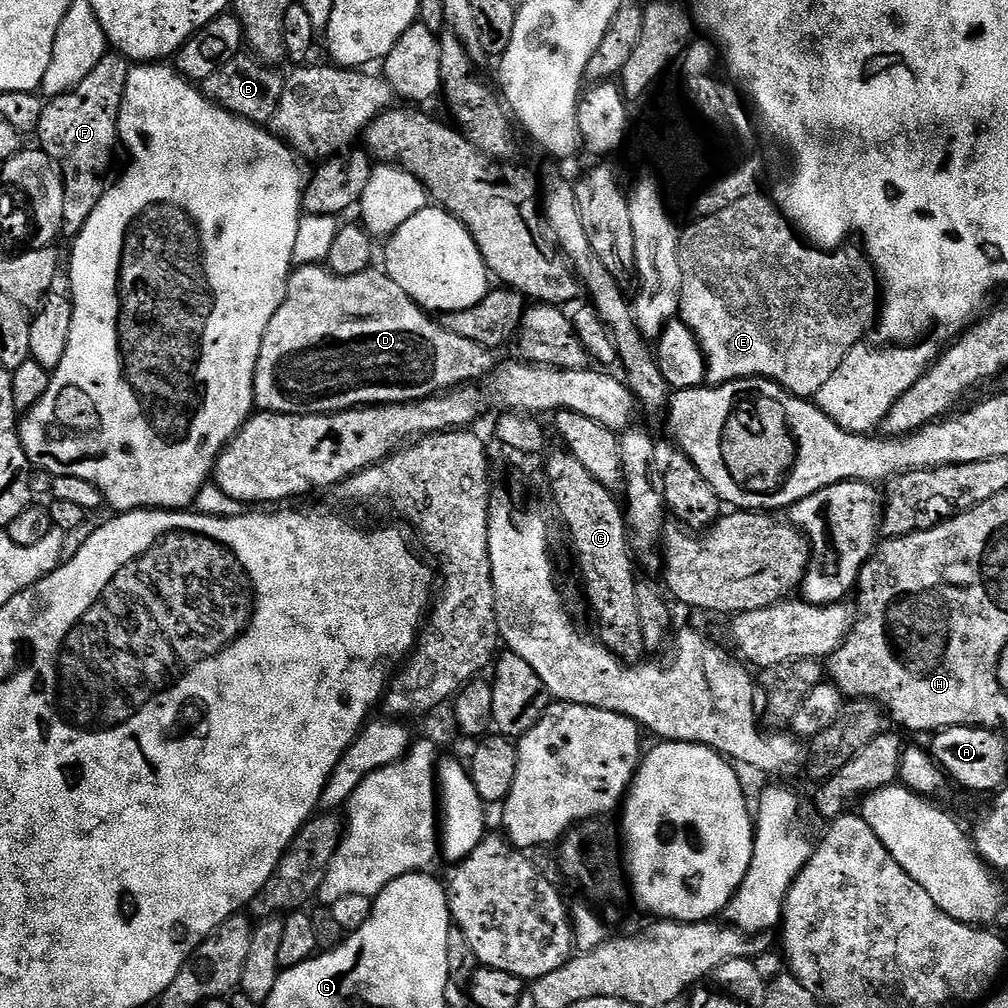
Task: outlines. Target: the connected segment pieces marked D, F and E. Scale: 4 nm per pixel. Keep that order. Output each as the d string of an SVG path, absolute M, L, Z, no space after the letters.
M324 266L297 267L292 275L288 278L288 289L286 290L286 298L282 302L282 306L278 310L278 314L274 314L274 318L270 318L270 326L266 326L266 334L262 338L262 350L258 354L258 366L254 374L254 394L256 395L255 407L262 412L281 412L282 414L322 414L323 412L344 412L347 408L362 408L374 404L409 404L415 400L424 400L428 396L439 396L442 392L450 392L454 388L471 385L473 382L480 382L491 373L494 367L493 353L489 349L484 348L478 342L470 342L470 338L458 338L458 334L450 334L450 330L446 330L443 323L439 319L433 318L427 311L421 308L410 297L406 291L402 290L396 282L390 279L384 270L369 270L359 272L353 276L337 276L334 272L329 272Z
M115 50L109 51L72 92L51 97L42 110L38 144L52 159L64 180L65 220L62 232L65 237L80 235L90 214L94 214L98 202L102 202L110 187L108 175L112 172L116 148L118 152L120 111L129 71L129 60Z
M759 191L752 192L749 196L738 198L732 206L726 206L726 210L719 211L713 216L697 219L697 224L690 228L684 228L680 241L680 265L682 266L682 290L680 291L679 319L696 336L700 348L704 351L704 366L706 380L709 385L729 384L731 380L749 380L760 376L763 380L772 380L791 392L793 396L815 398L818 390L826 386L826 381L842 366L842 358L850 354L855 344L865 339L864 331L873 327L878 316L878 277L872 261L868 259L863 247L848 248L841 246L835 251L817 248L805 242L798 235L795 227L786 219L784 213L776 207L771 199L760 196Z

